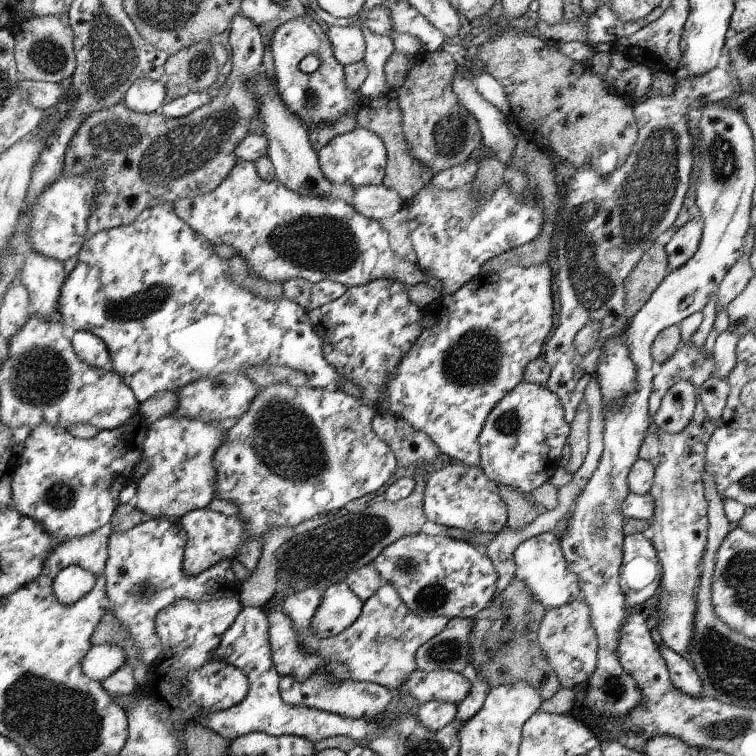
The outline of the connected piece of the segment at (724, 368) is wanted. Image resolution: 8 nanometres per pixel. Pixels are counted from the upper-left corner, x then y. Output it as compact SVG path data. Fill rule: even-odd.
M728 330L722 332L716 338L713 353L715 367L711 374L713 381L726 381L729 372L734 370L738 363L735 354L739 340L740 337L737 334Z

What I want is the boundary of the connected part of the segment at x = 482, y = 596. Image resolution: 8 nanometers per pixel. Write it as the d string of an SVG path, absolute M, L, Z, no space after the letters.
M422 531L403 536L389 544L373 560L372 566L380 573L381 579L390 583L404 604L419 617L436 617L444 615L450 619L460 617L473 619L482 609L486 609L497 589L498 573L493 562L472 544L442 535L429 535Z

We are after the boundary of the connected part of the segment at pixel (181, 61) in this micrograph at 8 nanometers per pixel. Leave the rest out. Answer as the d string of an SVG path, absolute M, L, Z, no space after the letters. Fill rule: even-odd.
M200 41L170 55L165 67L165 103L210 88L218 76L216 61L209 41Z

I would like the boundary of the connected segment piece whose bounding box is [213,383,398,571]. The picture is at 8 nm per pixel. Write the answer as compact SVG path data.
M275 383L260 388L259 396L251 402L250 408L239 419L232 421L231 425L229 425L229 431L223 438L221 447L215 452L213 460L215 471L217 472L215 498L234 502L238 506L238 514L247 523L246 541L239 546L239 550L235 554L235 558L238 561L253 571L258 566L260 557L262 556L264 534L270 528L274 528L274 526L298 526L300 522L304 522L308 518L314 518L316 514L342 509L342 506L346 506L350 500L356 500L356 498L366 496L370 492L376 492L386 482L388 483L388 480L390 481L390 478L392 478L392 475L398 468L397 460L395 459L393 450L373 431L371 422L375 414L376 408L374 406L370 406L368 402L364 402L342 389L309 387L307 384L295 387L287 383Z

